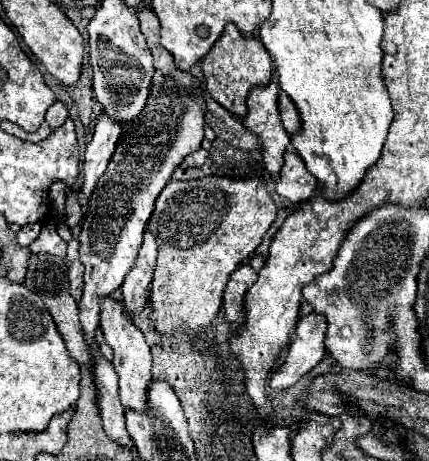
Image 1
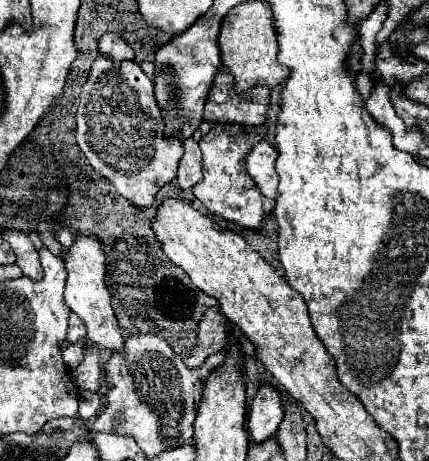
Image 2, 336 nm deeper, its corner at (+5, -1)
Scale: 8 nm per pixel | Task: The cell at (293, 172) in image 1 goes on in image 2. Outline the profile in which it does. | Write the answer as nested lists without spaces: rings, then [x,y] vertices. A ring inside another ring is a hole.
[[[267,141],[257,143],[245,165],[247,165],[247,173],[253,177],[253,181],[257,183],[257,187],[261,189],[261,193],[269,199],[277,199],[277,171],[275,171],[275,159],[277,159],[277,149],[273,145],[269,145]]]

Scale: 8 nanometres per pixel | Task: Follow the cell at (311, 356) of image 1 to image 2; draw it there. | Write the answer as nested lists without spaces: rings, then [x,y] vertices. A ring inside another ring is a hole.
[[[263,383],[255,399],[251,401],[249,415],[247,415],[251,439],[255,443],[261,443],[271,435],[275,435],[283,417],[285,417],[285,411],[281,405],[281,391],[271,383]]]

